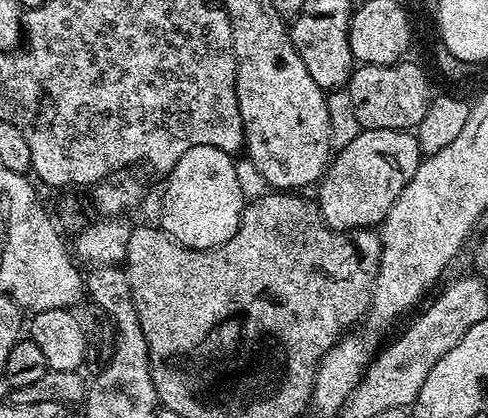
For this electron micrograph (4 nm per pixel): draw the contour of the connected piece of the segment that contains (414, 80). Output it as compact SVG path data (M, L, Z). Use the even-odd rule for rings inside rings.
M363 64L355 67L348 81L350 108L362 128L376 130L417 129L418 123L428 114L432 99L430 80L418 64Z

